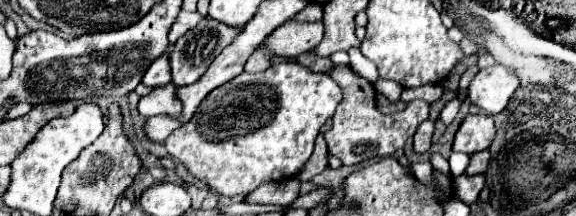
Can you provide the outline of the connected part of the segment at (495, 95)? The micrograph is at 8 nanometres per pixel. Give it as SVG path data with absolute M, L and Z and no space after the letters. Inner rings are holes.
M492 65L478 71L478 75L470 83L468 95L474 105L494 115L508 107L518 87L520 87L520 79L512 69L504 65Z

